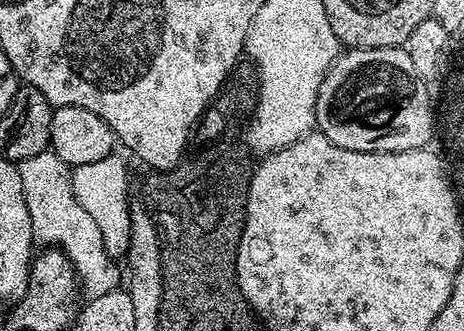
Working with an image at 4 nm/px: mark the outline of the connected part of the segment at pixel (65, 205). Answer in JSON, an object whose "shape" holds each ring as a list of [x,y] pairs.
{"shape":[[[52,150],[45,151],[37,156],[31,156],[30,159],[18,163],[17,167],[23,183],[24,198],[27,200],[28,211],[31,214],[34,241],[43,246],[58,247],[58,249],[65,252],[77,273],[82,293],[88,299],[98,298],[106,295],[107,292],[118,289],[121,284],[119,280],[121,278],[122,281],[123,278],[122,271],[120,274],[116,266],[118,263],[106,252],[104,238],[97,222],[76,198],[72,186],[70,167],[59,160],[57,154]]]}

